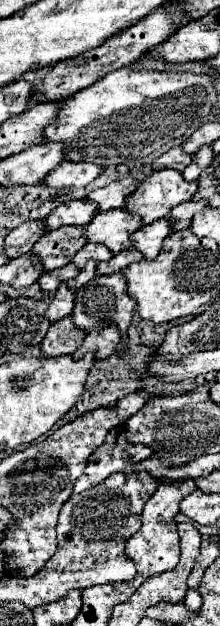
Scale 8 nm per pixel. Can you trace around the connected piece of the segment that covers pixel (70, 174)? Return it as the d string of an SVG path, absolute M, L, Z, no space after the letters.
M63 161L41 183L49 185L53 189L61 189L61 187L85 187L87 183L97 179L101 175L101 171L103 169L99 165L93 165L93 163L69 163L69 161Z

